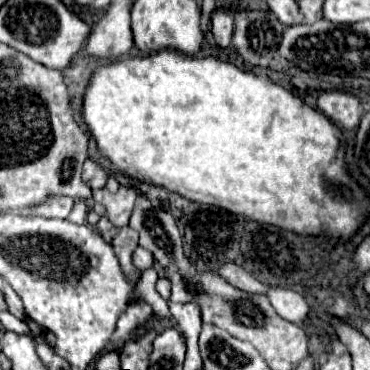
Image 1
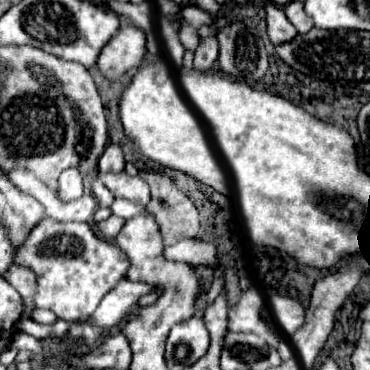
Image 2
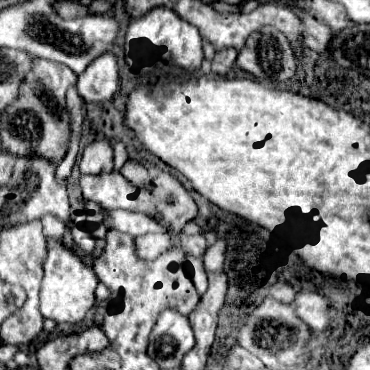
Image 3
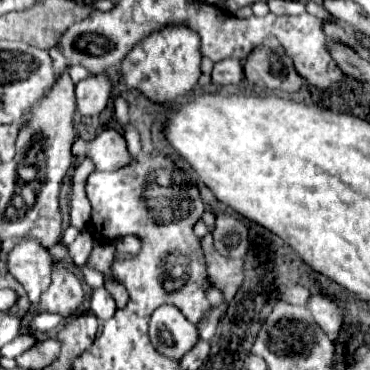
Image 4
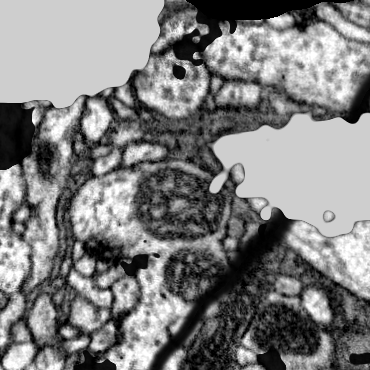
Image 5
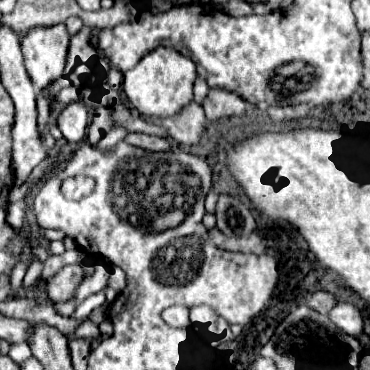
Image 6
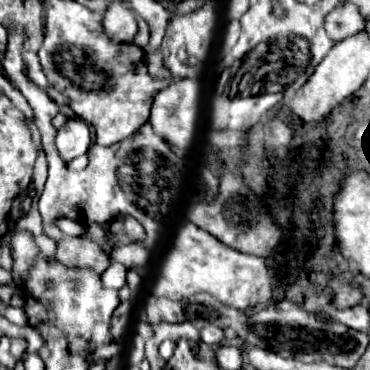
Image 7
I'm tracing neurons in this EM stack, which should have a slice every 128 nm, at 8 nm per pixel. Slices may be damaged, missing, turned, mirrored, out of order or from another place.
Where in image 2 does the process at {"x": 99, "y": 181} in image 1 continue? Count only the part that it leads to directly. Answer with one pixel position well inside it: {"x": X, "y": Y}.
{"x": 112, "y": 161}

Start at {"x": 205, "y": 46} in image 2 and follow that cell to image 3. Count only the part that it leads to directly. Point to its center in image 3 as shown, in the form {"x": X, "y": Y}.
{"x": 224, "y": 61}

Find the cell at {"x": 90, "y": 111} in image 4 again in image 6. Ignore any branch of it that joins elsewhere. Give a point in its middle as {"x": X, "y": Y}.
{"x": 73, "y": 120}

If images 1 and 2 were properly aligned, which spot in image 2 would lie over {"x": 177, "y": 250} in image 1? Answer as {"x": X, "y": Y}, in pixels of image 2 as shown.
{"x": 196, "y": 243}

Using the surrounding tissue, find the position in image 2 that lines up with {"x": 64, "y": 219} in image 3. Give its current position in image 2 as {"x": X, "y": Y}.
{"x": 76, "y": 215}

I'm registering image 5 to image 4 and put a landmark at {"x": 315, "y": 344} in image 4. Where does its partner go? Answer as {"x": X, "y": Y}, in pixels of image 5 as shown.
{"x": 298, "y": 333}

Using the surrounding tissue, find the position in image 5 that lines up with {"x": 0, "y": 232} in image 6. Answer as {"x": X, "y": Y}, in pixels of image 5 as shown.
{"x": 15, "y": 242}

